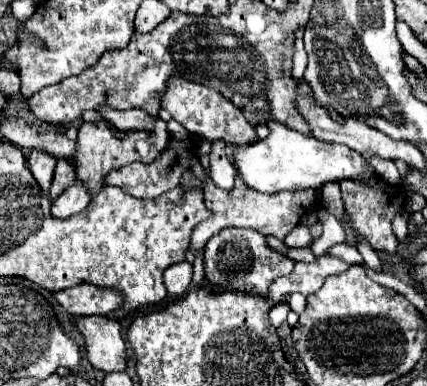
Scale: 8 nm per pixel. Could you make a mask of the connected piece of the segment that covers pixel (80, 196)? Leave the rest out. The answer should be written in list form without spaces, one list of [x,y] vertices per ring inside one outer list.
[[[75,182],[69,190],[65,190],[55,202],[53,202],[53,216],[57,218],[69,218],[77,212],[81,212],[91,200],[89,190],[85,190],[85,186],[81,186],[81,182]]]

